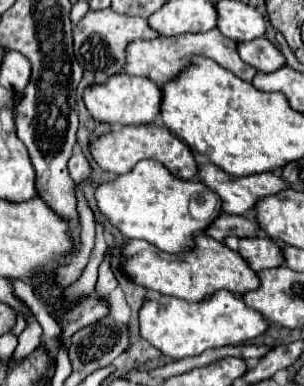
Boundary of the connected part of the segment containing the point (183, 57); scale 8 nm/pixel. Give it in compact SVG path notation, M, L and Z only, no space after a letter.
M217 28L209 30L205 34L203 32L199 32L199 34L183 34L183 36L173 36L173 38L159 36L155 40L133 42L131 48L127 50L127 74L129 76L143 76L143 78L149 78L149 80L163 86L163 84L175 80L179 76L179 72L191 64L193 56L211 58L211 60L219 62L223 68L231 70L241 80L247 80L247 82L251 82L253 76L257 74L255 68L251 68L247 62L241 60L239 52L237 52L237 44L231 42L229 38L223 38L223 34L219 34Z

